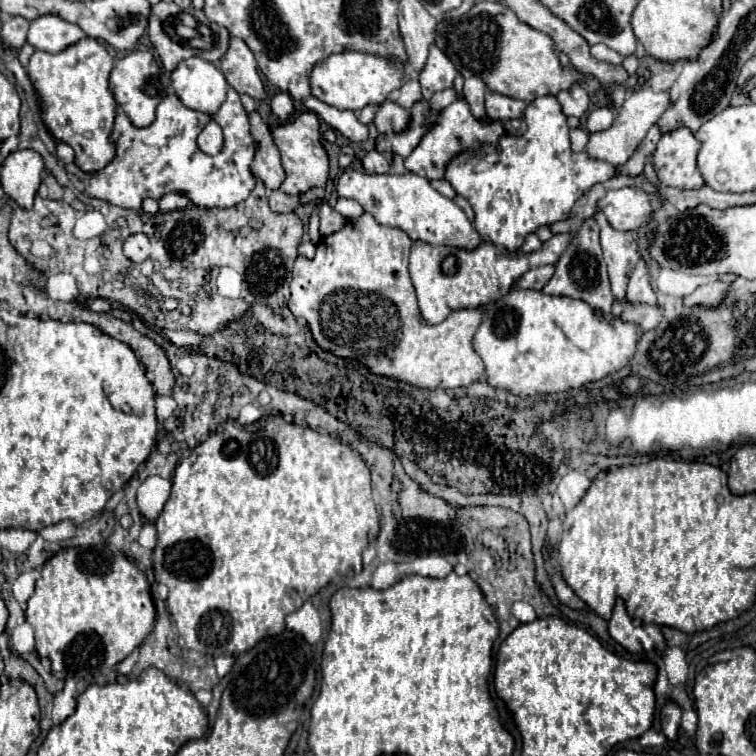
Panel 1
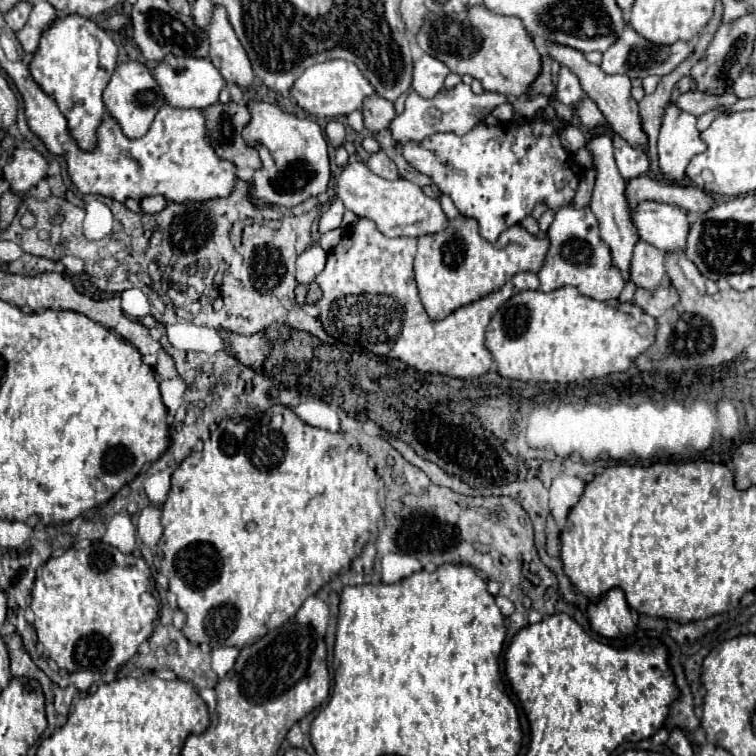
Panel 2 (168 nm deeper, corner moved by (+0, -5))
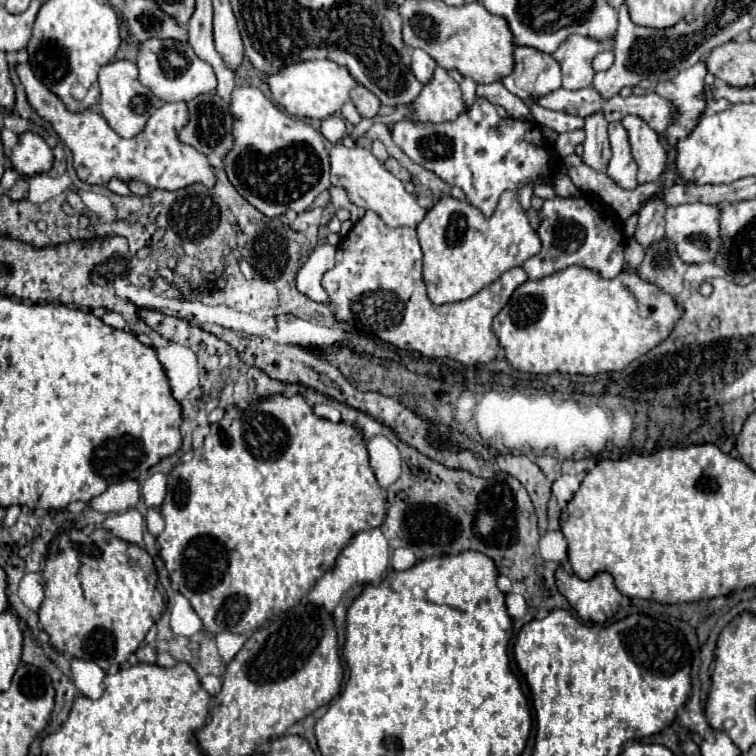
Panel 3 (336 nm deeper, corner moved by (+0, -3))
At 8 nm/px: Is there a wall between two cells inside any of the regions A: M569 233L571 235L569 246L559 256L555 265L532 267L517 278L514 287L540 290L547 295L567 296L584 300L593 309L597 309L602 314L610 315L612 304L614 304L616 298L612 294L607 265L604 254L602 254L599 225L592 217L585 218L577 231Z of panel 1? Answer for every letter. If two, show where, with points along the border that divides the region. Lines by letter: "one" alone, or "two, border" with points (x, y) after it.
A: two, border (554, 265), (554, 270), (542, 286), (542, 290)

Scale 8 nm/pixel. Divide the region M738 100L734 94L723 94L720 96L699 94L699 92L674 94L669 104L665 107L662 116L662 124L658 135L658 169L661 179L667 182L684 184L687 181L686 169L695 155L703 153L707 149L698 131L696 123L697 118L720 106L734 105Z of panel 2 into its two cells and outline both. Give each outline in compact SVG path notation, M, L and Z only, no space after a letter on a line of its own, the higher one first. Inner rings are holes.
M699 92L674 94L669 103L678 107L679 110L686 111L687 114L694 115L696 118L703 115L707 111L720 106L734 105L738 100L734 94L723 94L720 96L699 94Z
M668 104L658 135L658 169L661 179L684 184L686 169L695 155L707 149L698 131L697 118Z

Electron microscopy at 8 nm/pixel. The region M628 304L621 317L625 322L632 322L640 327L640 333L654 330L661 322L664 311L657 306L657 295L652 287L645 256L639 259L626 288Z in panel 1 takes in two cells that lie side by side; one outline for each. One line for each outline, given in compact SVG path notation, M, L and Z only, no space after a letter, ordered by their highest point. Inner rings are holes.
M645 256L639 259L630 274L626 298L628 303L644 303L646 305L656 305L657 303L657 295L652 287L652 279Z
M628 303L621 317L625 322L632 322L640 327L640 333L647 333L654 330L661 322L664 311L656 305L646 305L644 303Z

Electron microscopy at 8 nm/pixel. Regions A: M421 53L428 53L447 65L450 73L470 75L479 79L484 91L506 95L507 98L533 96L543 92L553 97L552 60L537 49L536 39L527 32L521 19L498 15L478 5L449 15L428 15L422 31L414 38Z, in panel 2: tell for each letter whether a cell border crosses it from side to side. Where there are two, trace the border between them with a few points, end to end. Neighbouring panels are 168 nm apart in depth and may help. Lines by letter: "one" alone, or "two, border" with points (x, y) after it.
A: two, border (543, 53), (541, 55), (540, 73), (530, 86), (527, 92), (528, 95)

